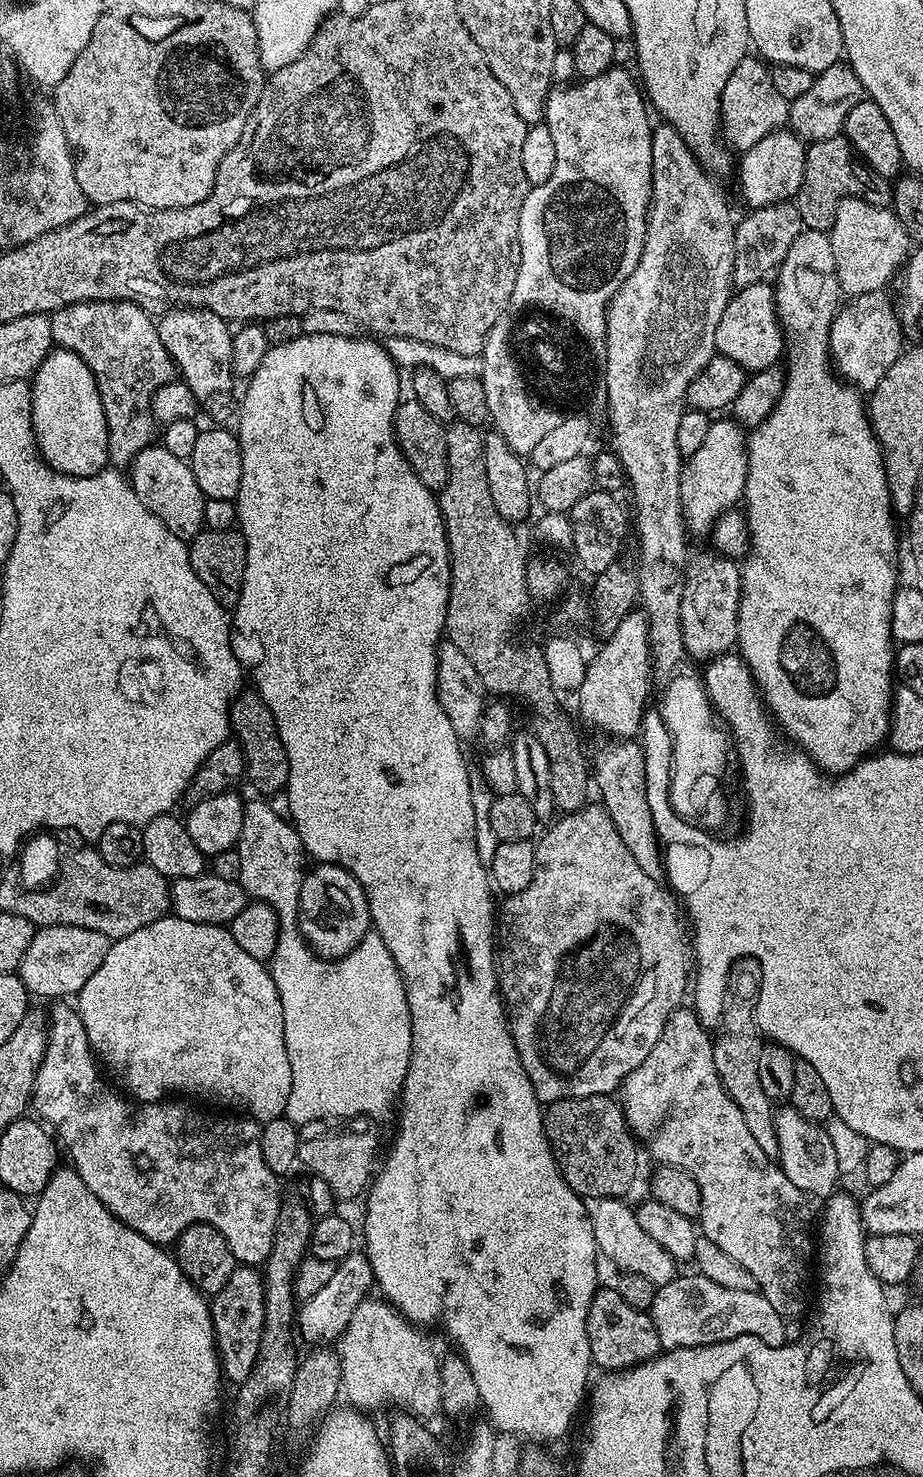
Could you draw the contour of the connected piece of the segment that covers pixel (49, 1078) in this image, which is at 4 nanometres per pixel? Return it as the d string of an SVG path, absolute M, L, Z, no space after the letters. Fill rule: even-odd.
M57 1003L56 1009L50 1012L50 1023L47 1025L48 1045L46 1054L40 1063L40 1069L36 1075L36 1081L32 1087L31 1103L34 1105L35 1115L39 1117L45 1125L54 1129L55 1135L68 1147L68 1154L72 1158L71 1165L76 1169L86 1182L86 1186L93 1194L112 1211L113 1216L117 1216L126 1226L130 1226L138 1234L142 1234L150 1242L161 1246L171 1245L183 1234L191 1224L213 1224L219 1232L226 1238L234 1258L244 1266L262 1266L268 1261L270 1250L274 1246L274 1234L276 1233L276 1223L280 1217L280 1206L282 1195L280 1196L281 1181L272 1173L270 1166L266 1166L266 1158L262 1158L262 1146L260 1145L261 1125L251 1118L237 1118L232 1116L211 1116L208 1112L199 1112L196 1108L191 1108L188 1104L168 1104L169 1102L144 1102L137 1106L131 1099L125 1098L119 1091L115 1092L106 1081L100 1077L101 1065L94 1055L86 1030L82 1026L82 1018L75 1007L67 1008L67 1003Z

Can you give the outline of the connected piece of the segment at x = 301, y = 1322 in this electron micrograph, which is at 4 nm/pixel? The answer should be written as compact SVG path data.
M357 1250L357 1251L351 1252L351 1254L349 1256L347 1256L346 1258L342 1258L336 1264L336 1269L334 1270L334 1275L331 1276L331 1278L330 1278L330 1282L326 1282L326 1286L322 1286L322 1290L318 1290L318 1294L314 1294L314 1298L305 1300L305 1301L303 1301L303 1303L301 1303L299 1305L299 1308L298 1308L298 1336L299 1336L299 1339L301 1341L303 1341L302 1339L309 1340L309 1342L310 1342L309 1345L312 1345L312 1346L320 1346L320 1345L323 1345L325 1342L330 1342L330 1341L326 1341L326 1340L332 1340L332 1342L339 1341L340 1336L343 1335L346 1328L348 1326L350 1326L350 1320L352 1318L354 1318L354 1310L358 1310L358 1306L360 1305L360 1303L362 1303L366 1299L369 1299L371 1292L368 1292L368 1291L370 1291L370 1290L373 1291L373 1288L374 1288L374 1277L372 1274L372 1263L369 1260L368 1256L365 1255L365 1253L363 1251Z

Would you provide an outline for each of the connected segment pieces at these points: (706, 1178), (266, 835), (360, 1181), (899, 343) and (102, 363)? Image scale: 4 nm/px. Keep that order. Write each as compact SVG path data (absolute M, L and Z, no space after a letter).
M681 1006L677 1008L676 1013L666 1022L666 1026L662 1030L662 1038L658 1038L654 1050L650 1050L650 1054L646 1054L646 1062L642 1062L642 1066L638 1066L638 1070L631 1072L623 1082L624 1100L622 1099L622 1107L624 1117L628 1123L628 1129L632 1131L637 1141L648 1140L648 1148L652 1151L653 1158L657 1160L655 1162L657 1165L669 1164L675 1168L686 1170L686 1174L690 1174L698 1182L698 1194L702 1194L698 1228L703 1239L714 1242L714 1246L719 1246L725 1254L730 1254L730 1258L735 1258L741 1266L746 1266L746 1270L750 1270L750 1275L754 1278L758 1291L766 1297L770 1306L774 1306L774 1310L778 1310L780 1316L800 1318L804 1316L804 1307L808 1304L808 1271L811 1268L813 1271L814 1268L814 1236L813 1233L812 1236L808 1233L811 1228L812 1231L814 1228L812 1212L808 1209L810 1200L802 1190L798 1190L798 1186L794 1186L794 1182L790 1182L790 1178L786 1178L786 1174L781 1170L779 1163L773 1157L768 1156L766 1150L762 1150L762 1146L758 1146L754 1134L750 1134L750 1126L746 1126L746 1118L742 1118L742 1110L738 1110L738 1106L734 1106L734 1098L730 1098L730 1094L724 1089L718 1078L718 1070L714 1066L713 1043L714 1040L709 1029L704 1027L704 1023L696 1017L696 1013L691 1007Z
M249 799L244 806L244 825L242 826L242 834L238 845L240 857L244 860L244 869L238 883L242 885L244 891L248 893L253 901L268 903L280 917L281 934L277 940L277 948L270 959L270 971L274 978L274 986L278 986L278 998L282 998L282 1022L284 1023L284 1037L286 1038L286 1050L290 1058L290 1074L292 1075L292 1093L290 1094L286 1115L288 1119L293 1120L298 1126L312 1126L315 1120L344 1120L347 1116L380 1116L391 1104L393 1107L398 1093L404 1087L406 1070L412 1061L412 1019L408 1009L408 995L404 989L404 979L400 977L400 971L386 946L386 942L382 942L382 938L375 934L364 936L360 946L348 956L343 956L341 960L325 960L324 957L317 956L312 951L312 947L308 945L308 941L304 939L304 935L300 933L298 927L300 891L306 875L306 867L304 868L306 853L300 841L300 836L296 833L296 829L292 827L291 823L283 821L282 818L278 818L274 814L267 799L255 799Z
M308 1130L300 1137L299 1163L303 1167L305 1164L313 1177L325 1180L341 1201L352 1200L360 1191L361 1195L373 1179L379 1144L379 1138L372 1132L320 1132L315 1136L312 1130Z
M883 290L851 297L832 320L828 335L832 363L839 375L857 390L876 388L905 347L906 333L900 327L898 308L888 294Z
M87 300L59 308L50 316L53 345L78 354L78 358L82 358L94 374L98 394L102 398L102 410L106 414L108 464L116 470L131 469L134 460L157 443L158 425L152 413L152 399L159 388L166 386L177 375L172 355L162 344L157 321L151 320L144 308L147 307L132 300Z

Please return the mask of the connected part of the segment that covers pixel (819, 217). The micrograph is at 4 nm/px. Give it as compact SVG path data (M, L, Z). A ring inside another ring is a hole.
M841 134L807 145L806 170L802 174L802 186L794 203L798 214L802 214L802 222L807 231L831 233L836 208L847 196L857 196L859 200L886 208L892 203L892 189L893 185L889 181L875 176L864 165L864 161L852 151L848 140Z

